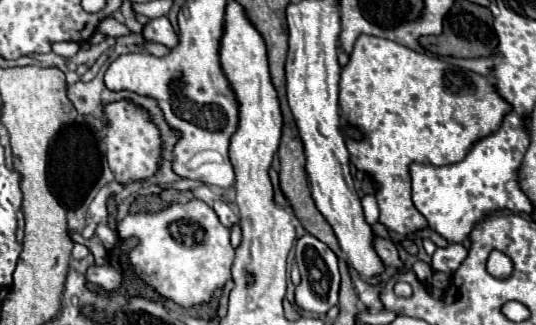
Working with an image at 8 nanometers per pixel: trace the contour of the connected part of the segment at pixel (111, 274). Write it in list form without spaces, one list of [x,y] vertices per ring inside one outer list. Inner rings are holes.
[[[91,265],[91,267],[87,269],[87,281],[103,287],[105,291],[113,291],[113,289],[119,287],[121,275],[119,275],[111,265],[103,265],[103,267]]]

